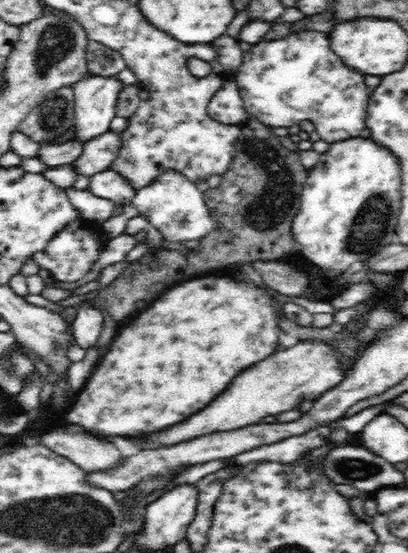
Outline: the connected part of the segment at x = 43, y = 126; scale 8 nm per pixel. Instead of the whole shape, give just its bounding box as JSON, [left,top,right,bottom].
[17,86,75,147]

